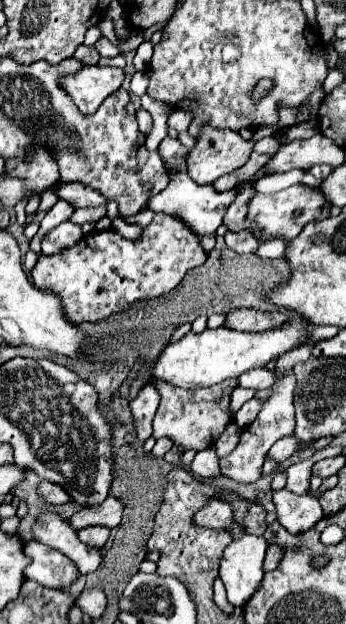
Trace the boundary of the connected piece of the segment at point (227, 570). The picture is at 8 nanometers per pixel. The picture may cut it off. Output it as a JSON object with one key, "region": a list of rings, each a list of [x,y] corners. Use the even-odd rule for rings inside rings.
{"region":[[[255,535],[233,539],[221,555],[219,577],[224,583],[227,599],[235,607],[243,607],[263,579],[263,559],[267,541]]]}

